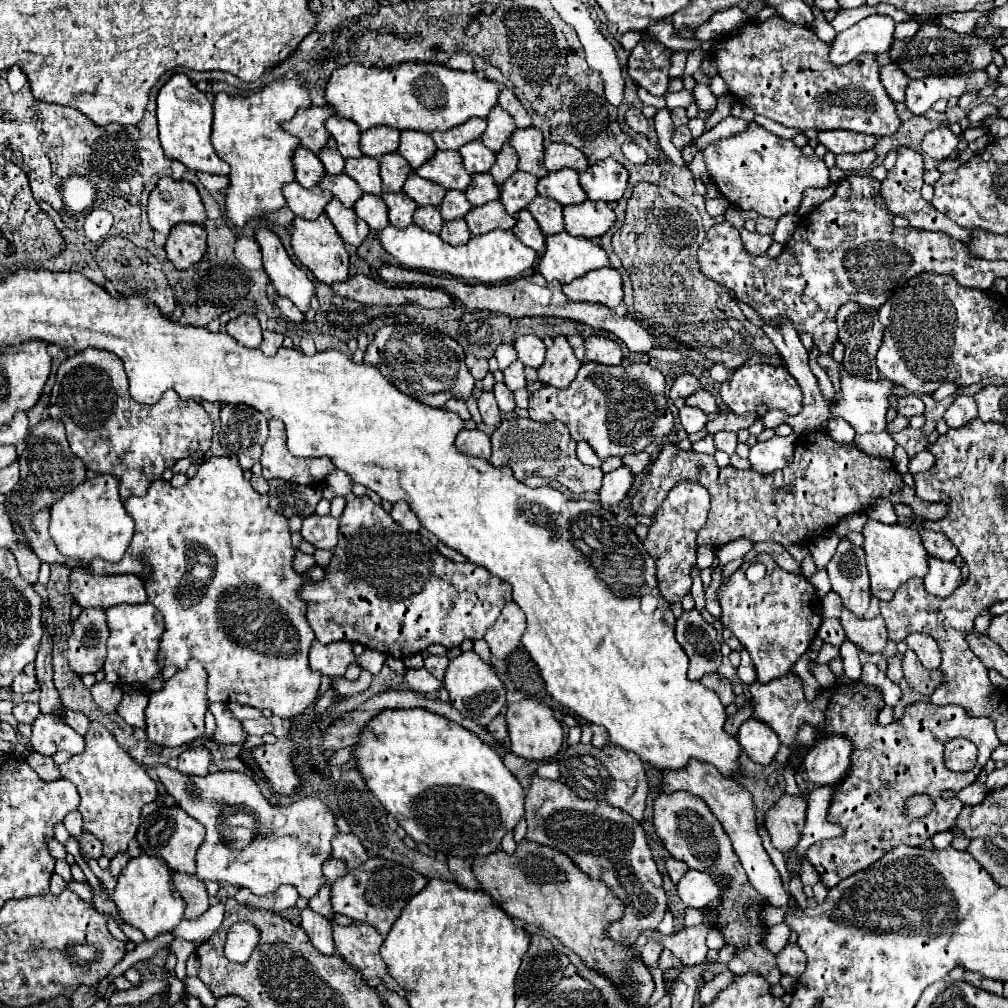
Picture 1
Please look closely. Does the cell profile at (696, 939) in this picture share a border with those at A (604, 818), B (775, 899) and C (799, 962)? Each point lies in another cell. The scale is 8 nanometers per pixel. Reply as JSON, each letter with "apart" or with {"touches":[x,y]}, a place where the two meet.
{"A":{"touches":[642,931]},"B":"apart","C":"apart"}

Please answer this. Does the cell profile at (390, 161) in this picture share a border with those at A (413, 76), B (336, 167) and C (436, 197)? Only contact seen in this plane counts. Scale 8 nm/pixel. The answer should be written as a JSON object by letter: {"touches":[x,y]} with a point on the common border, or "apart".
{"A":"apart","B":"apart","C":{"touches":[405,181]}}

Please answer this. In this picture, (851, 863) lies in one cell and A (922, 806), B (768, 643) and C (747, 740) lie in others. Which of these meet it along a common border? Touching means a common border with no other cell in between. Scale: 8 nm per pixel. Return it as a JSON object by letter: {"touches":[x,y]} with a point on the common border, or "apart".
{"A":{"touches":[926,812]},"B":{"touches":[773,679]},"C":{"touches":[769,728]}}

